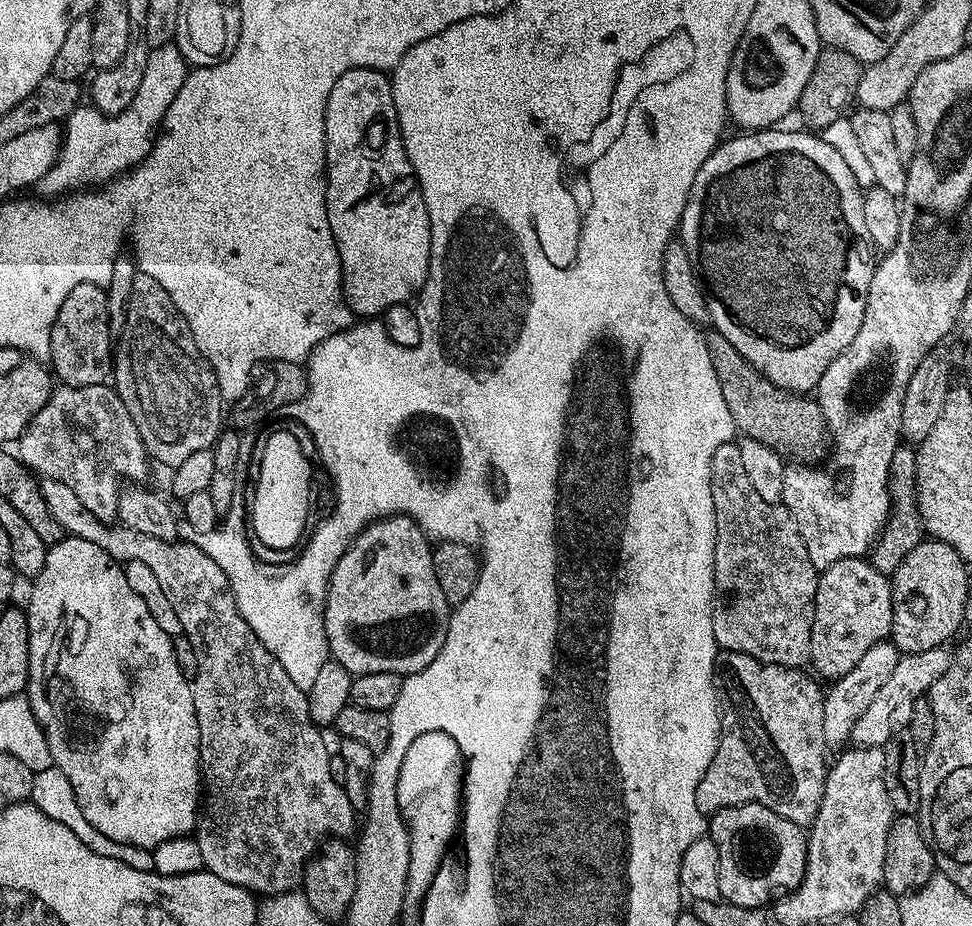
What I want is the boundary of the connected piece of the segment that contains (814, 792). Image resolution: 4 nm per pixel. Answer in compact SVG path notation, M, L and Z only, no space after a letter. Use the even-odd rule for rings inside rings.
M721 651L717 655L716 694L720 701L720 741L718 742L718 750L714 754L710 766L706 766L706 774L702 774L702 778L698 782L696 805L700 812L711 814L735 804L761 804L762 806L766 806L766 810L774 810L774 814L782 814L782 818L786 818L790 822L801 826L811 826L818 814L818 806L822 802L824 778L828 775L829 769L829 765L827 763L824 764L824 755L826 755L824 739L822 738L824 692L819 686L821 687L807 671L799 668L787 668L781 664L763 664L761 660L754 658L750 654Z

